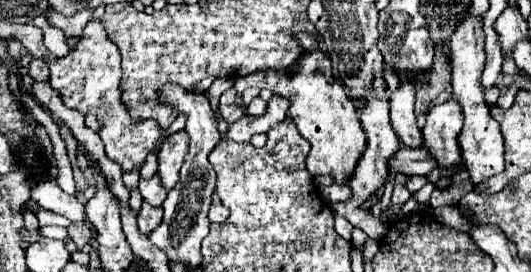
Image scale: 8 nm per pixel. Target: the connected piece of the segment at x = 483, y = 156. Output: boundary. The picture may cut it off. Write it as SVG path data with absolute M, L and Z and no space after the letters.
M471 16L465 18L465 22L461 22L461 26L457 26L457 30L453 32L451 38L451 62L453 62L453 70L451 70L451 84L453 84L453 96L457 98L457 102L461 102L461 112L465 118L463 130L459 134L459 146L461 146L461 154L467 166L467 172L471 176L473 184L479 184L495 174L499 174L505 166L503 162L503 136L499 130L499 124L491 118L489 108L483 100L483 86L481 86L481 72L485 66L485 32L481 26L481 18Z

